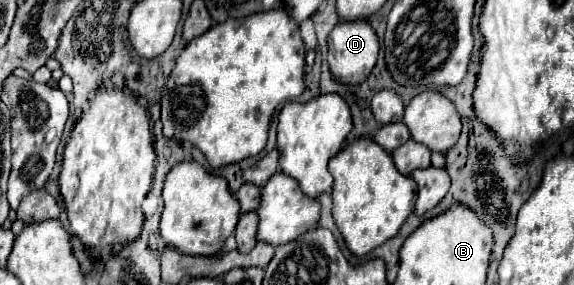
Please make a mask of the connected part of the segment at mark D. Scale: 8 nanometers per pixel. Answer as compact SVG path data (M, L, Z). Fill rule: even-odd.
M356 20L356 22L338 22L334 26L334 32L330 32L330 40L328 40L328 66L332 72L332 78L336 82L342 84L360 84L364 82L374 64L376 64L376 56L378 56L378 36L374 32L374 28L366 22L366 20Z

